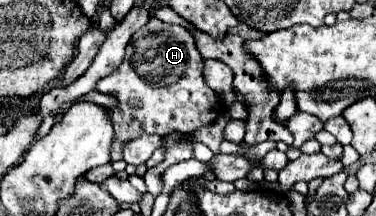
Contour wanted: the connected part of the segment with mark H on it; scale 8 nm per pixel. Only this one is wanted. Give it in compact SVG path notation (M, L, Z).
M150 17L148 25L136 31L126 45L122 65L108 77L102 77L94 87L118 101L118 107L106 109L114 125L112 161L122 159L122 147L144 133L160 137L170 133L192 135L196 129L214 123L222 113L222 107L218 95L206 85L202 71L204 57L200 55L194 37L180 25Z

